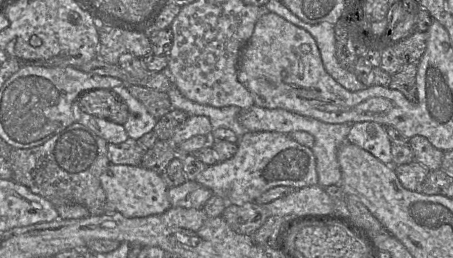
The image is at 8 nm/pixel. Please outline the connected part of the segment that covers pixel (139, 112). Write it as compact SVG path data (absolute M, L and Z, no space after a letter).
M117 86L112 89L128 107L128 118L124 123L124 128L128 137L138 140L140 137L153 131L157 119L155 119L144 107L144 105L134 98L127 87Z

